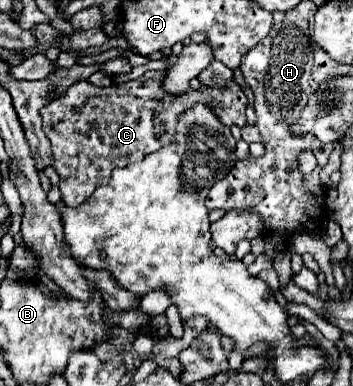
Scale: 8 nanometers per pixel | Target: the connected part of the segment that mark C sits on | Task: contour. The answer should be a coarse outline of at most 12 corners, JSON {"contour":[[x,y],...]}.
{"contour":[[164,72],[72,84],[40,114],[62,202],[172,142],[192,104],[246,124],[246,94],[162,92]]}

